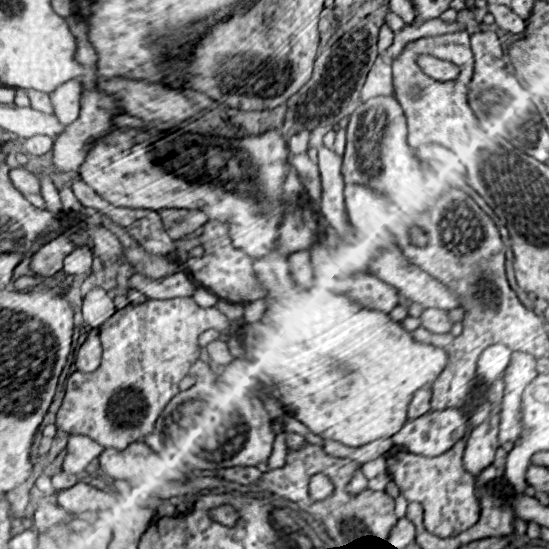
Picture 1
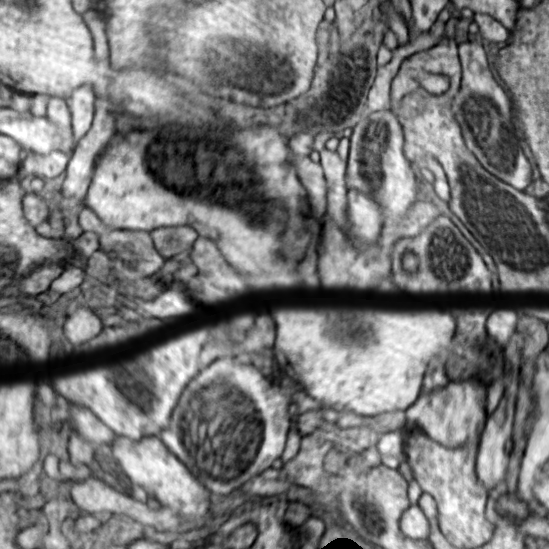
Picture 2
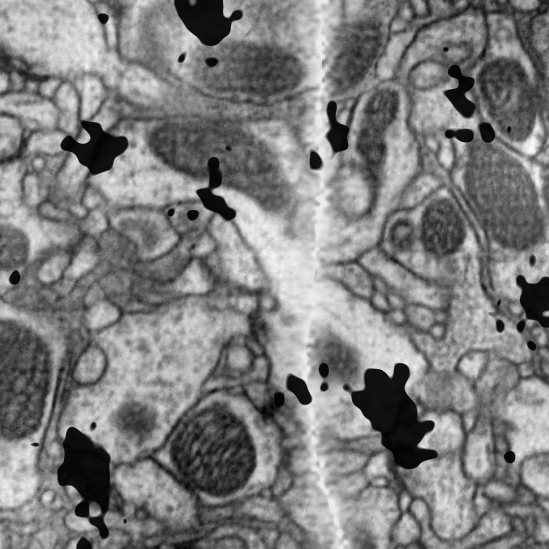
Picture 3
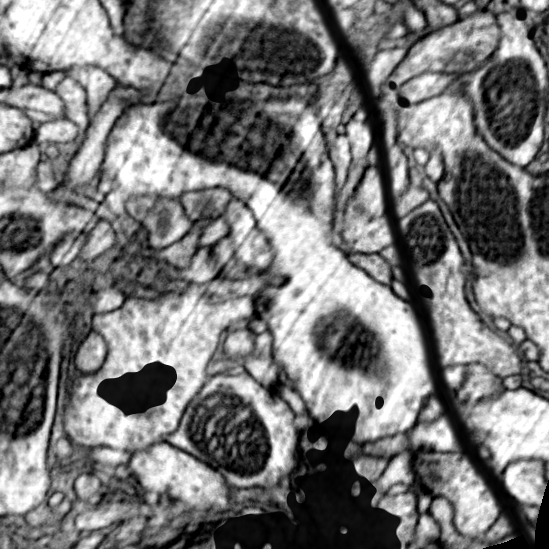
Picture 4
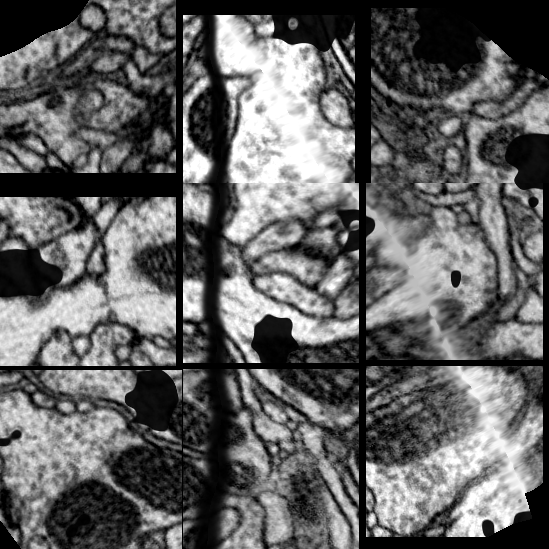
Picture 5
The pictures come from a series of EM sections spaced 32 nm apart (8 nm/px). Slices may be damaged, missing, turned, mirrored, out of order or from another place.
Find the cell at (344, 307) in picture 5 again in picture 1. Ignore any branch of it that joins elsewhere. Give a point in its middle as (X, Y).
(178, 222)

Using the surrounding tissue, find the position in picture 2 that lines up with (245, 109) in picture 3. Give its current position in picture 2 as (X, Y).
(241, 111)

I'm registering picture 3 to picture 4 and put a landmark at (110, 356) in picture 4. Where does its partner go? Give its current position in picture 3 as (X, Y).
(109, 369)

